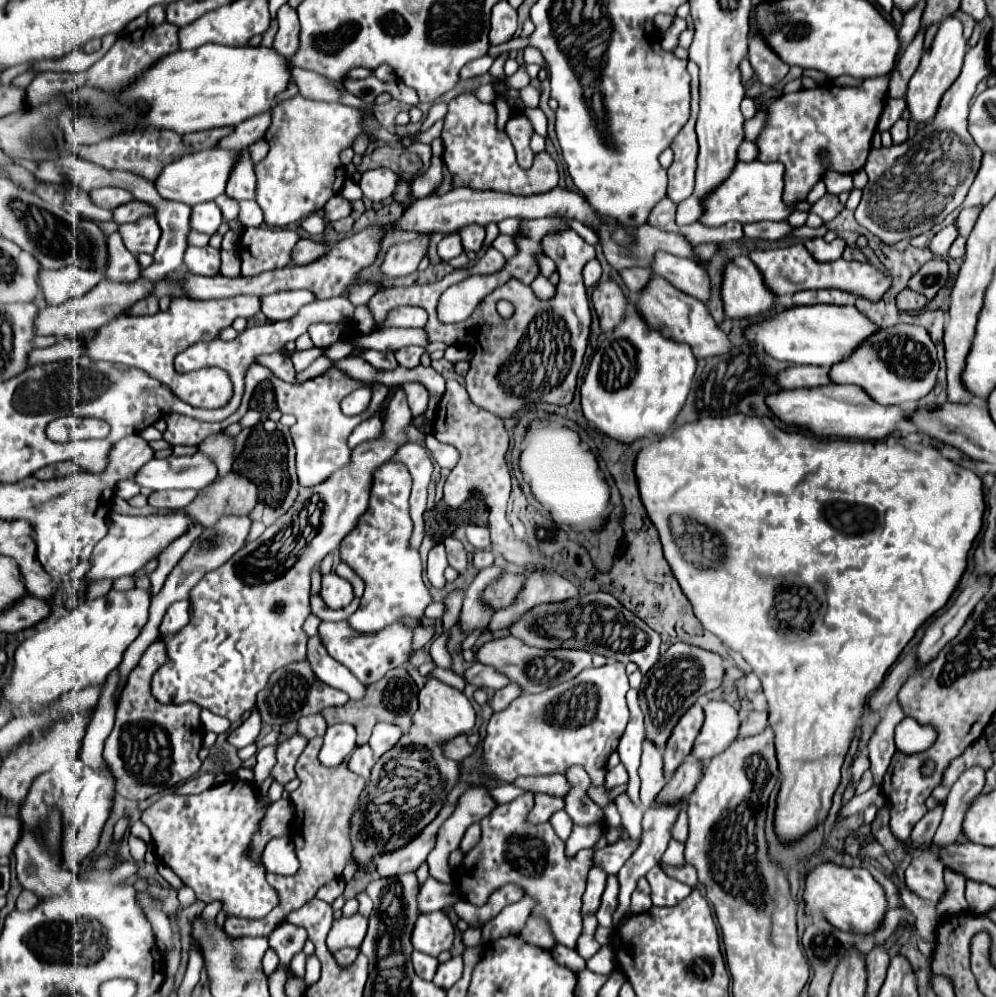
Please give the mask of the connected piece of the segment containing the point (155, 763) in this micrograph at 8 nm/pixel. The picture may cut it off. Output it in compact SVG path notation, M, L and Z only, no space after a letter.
M157 640L155 644L151 644L145 650L139 664L131 670L131 674L127 678L127 684L121 692L121 700L117 704L117 718L115 718L113 732L105 740L103 758L107 760L107 764L111 764L111 770L115 772L117 794L121 794L127 800L139 802L139 800L147 800L153 794L173 790L177 784L189 780L191 776L195 776L199 772L199 756L197 754L203 746L203 736L205 736L205 728L199 720L201 708L195 702L161 704L151 694L151 678L159 670L159 666L163 666L167 662L167 658L169 658L167 646L161 640Z

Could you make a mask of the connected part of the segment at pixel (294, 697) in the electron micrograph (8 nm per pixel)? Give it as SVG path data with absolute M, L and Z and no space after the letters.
M301 660L301 662L293 662L287 664L279 670L275 670L267 682L267 686L257 694L257 710L261 714L261 720L265 724L285 724L291 720L299 720L301 716L309 716L309 714L319 714L323 708L329 706L343 706L349 700L349 696L337 688L331 688L327 684L323 684L311 670L309 660Z

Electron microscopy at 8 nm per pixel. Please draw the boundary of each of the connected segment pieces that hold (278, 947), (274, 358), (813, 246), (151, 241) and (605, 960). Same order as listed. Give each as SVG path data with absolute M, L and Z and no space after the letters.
M283 922L281 926L277 926L277 928L271 932L269 946L277 952L279 960L289 966L293 954L301 952L305 940L307 940L307 930L305 930L305 928L295 926L295 924L291 924L291 922Z
M279 352L275 354L265 354L265 356L259 356L257 362L265 368L269 368L279 380L283 382L289 382L289 384L299 384L300 382L296 378L296 371L293 370L293 364L289 358L281 356Z
M811 238L811 240L805 240L803 244L811 252L811 256L815 256L815 260L819 260L819 262L841 258L841 254L847 246L847 242L843 238L835 238L833 242L825 242L823 238Z
M149 214L149 216L139 218L133 224L119 226L119 234L123 236L125 246L131 252L135 252L135 254L141 254L141 252L153 254L155 248L157 248L159 236L161 236L161 228L157 224L157 218L153 214Z
M603 944L601 950L593 958L587 960L587 968L593 970L593 972L597 972L597 974L609 974L615 968L613 950L607 944Z

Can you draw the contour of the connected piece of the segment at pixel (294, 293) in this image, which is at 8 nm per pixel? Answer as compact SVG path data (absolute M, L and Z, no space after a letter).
M283 290L261 298L261 312L269 320L287 320L299 312L301 306L311 304L315 296L307 290Z

